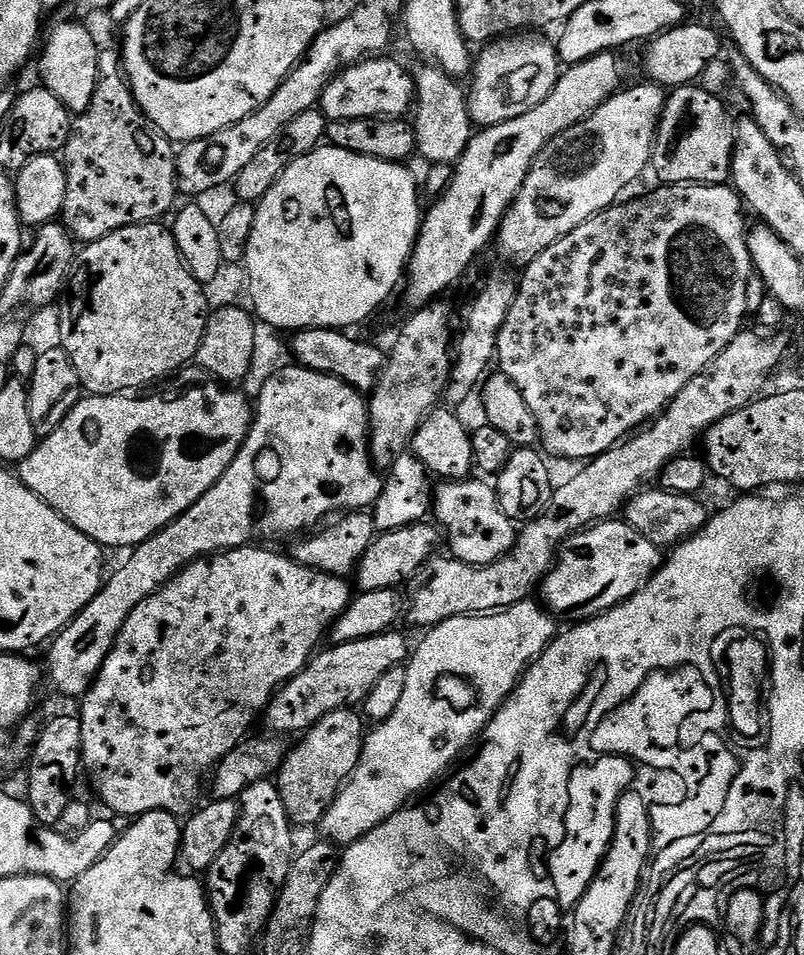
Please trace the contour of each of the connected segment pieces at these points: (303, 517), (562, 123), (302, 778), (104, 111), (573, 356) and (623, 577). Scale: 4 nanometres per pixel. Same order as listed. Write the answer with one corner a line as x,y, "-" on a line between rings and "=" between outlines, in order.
289,366
282,369
280,373
274,374
274,376
266,382
266,386
263,386
260,396
255,398
254,415
252,424
248,427
248,437
246,437
244,444
238,450
234,462
230,462
226,474
222,474
222,478
218,478
218,482
215,486
206,494
202,494
202,498
198,498
198,502
194,502
194,506
190,506
186,509
177,520
167,524
161,532
155,532
146,542
137,544
135,548
131,549
129,556
132,557
130,557
113,576
111,573
111,575
105,579
100,593
94,597
74,619
72,619
71,624
69,624
67,628
56,633
50,644
52,649
48,652
48,676
52,679
53,686
64,696
76,696
75,698
83,697
84,693
87,692
95,682
97,674
100,673
100,667
106,662
106,658
110,654
110,650
116,641
116,636
122,630
126,618
130,618
132,611
136,609
143,600
150,598
157,590
164,587
169,580
173,580
186,565
193,564
196,560
211,558
218,552
227,552
230,548
247,548
253,542
276,540
279,536
292,536
291,538
296,538
301,534
307,533
309,530
315,529
317,526
323,525
325,521
335,517
337,514
347,514
357,510
371,509
372,505
376,503
376,499
383,485
384,482
381,473
374,467
372,457
368,454
368,405
365,397
357,392
356,389
351,388
349,384
344,384
333,376
327,376
321,372
315,372
309,368
302,368
299,366
=
615,51
603,52
589,60
583,60
581,64
565,67
560,74
560,81
550,90
550,98
546,102
538,102
526,114
522,114
513,120
507,120
501,124
495,124
492,128
477,131
472,141
466,146
462,158
454,165
456,173
448,184
448,189
440,196
440,201
432,209
423,213
420,221
420,232
416,236
416,244
412,248
412,255
406,269
406,284
408,280
408,304
409,309
417,310
439,299
452,284
463,276
466,268
484,247
493,243
500,223
512,204
512,199
520,192
522,182
534,162
534,158
551,140
562,130
570,130
578,122
582,122
591,112
598,110
611,96
621,91
620,75
624,68
=
343,708
326,714
326,718
319,720
295,741
297,744
293,748
291,745
287,749
274,783
282,794
282,806
286,806
286,814
293,825
319,825
323,821
326,810
330,810
334,798
358,766
365,735
363,715
356,708
=
105,47
98,62
94,98
88,109
73,119
68,130
68,140
62,149
66,170
66,200
59,219
67,228
68,235
81,245
92,244
98,238
106,238
106,234
114,230
122,230
131,224
151,224
164,218
160,216
166,215
168,211
171,213
172,203
178,197
176,154
173,141
152,125
148,115
132,97
132,88
122,67
121,53
117,49
115,52
=
673,184
657,189
637,200
617,202
582,222
578,230
570,230
570,234
554,242
554,246
542,250
542,254
523,269
524,277
519,277
516,297
497,336
495,359
499,371
518,386
518,394
522,394
526,406
530,406
530,414
534,414
534,422
540,431
539,447
549,457
587,462
616,447
629,434
661,415
682,386
697,376
741,331
743,324
740,323
748,308
748,280
744,276
732,276
732,220
726,213
719,212
719,208
731,206
733,189
723,184
=
613,518
594,524
564,541
557,551
556,563
544,577
543,607
553,617
569,616
569,621
583,622
631,598
648,583
661,563
661,549
646,542
646,538
623,519

